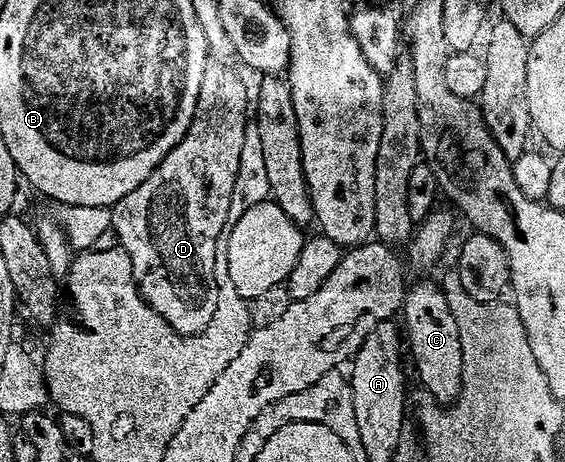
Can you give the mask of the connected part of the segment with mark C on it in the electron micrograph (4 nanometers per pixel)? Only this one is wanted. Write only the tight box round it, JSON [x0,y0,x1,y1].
[404,283,464,406]

